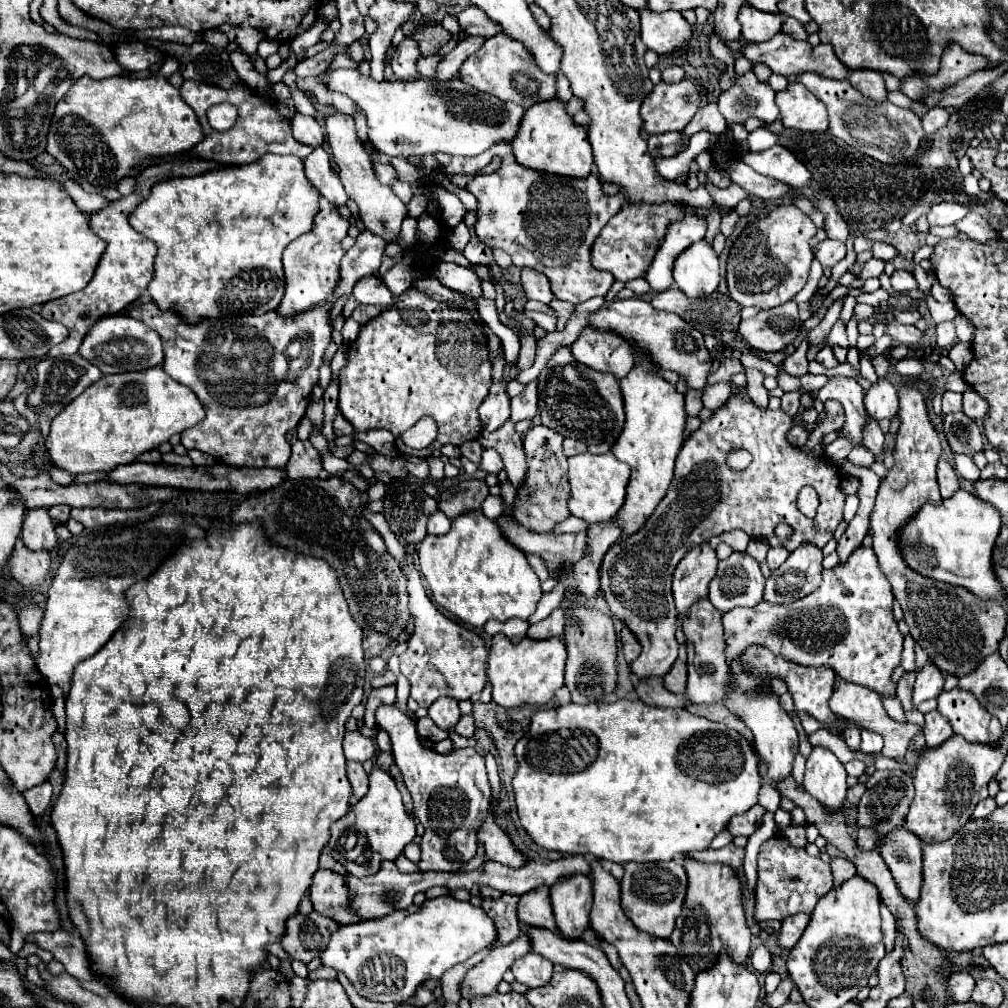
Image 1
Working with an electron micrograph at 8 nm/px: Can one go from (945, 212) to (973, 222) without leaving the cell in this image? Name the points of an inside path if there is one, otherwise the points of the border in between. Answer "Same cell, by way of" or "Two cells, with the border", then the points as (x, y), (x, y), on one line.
Two cells, with the border (954, 225), (955, 222), (961, 221), (970, 212), (970, 209)

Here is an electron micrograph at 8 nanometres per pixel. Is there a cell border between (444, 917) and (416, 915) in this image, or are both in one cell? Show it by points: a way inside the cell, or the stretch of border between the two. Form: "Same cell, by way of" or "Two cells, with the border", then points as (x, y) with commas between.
Same cell, by way of (430, 918)

